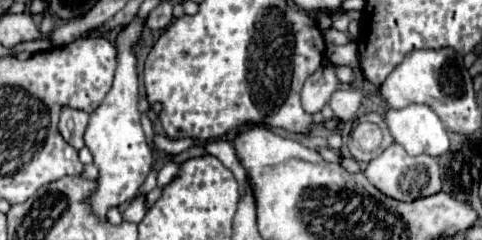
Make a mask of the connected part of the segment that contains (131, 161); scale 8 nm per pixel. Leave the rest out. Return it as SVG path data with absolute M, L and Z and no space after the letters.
M135 17L133 23L129 23L117 37L117 71L115 81L109 93L105 95L103 103L91 113L87 131L85 131L85 145L89 147L93 155L93 165L99 169L97 177L97 189L89 195L91 213L97 215L101 221L107 221L107 211L111 207L119 207L127 201L131 201L139 187L143 185L151 163L153 163L153 151L145 139L145 133L141 129L137 104L139 94L139 81L137 81L137 59L135 59L135 47L141 41L141 33L145 27L145 19Z

